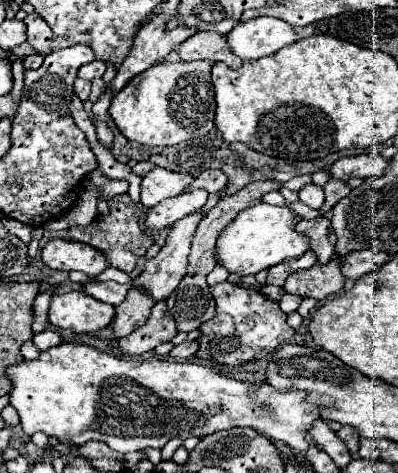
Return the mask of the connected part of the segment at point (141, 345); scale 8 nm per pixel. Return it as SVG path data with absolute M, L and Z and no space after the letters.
M158 302L158 304L154 304L152 314L146 320L146 324L142 324L134 332L130 332L126 338L118 340L118 346L124 354L140 356L140 354L154 350L158 344L168 342L174 334L176 334L174 318L170 316L166 302Z

